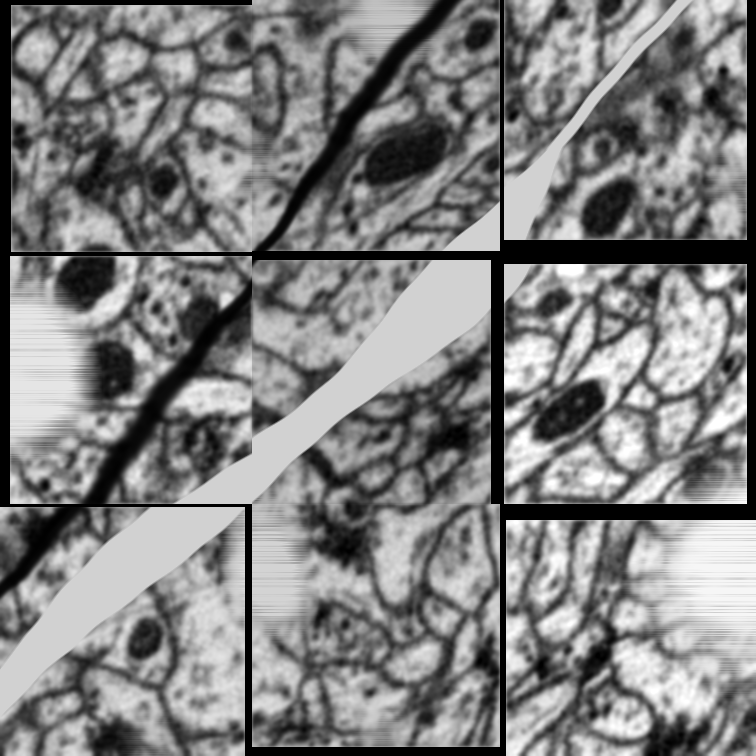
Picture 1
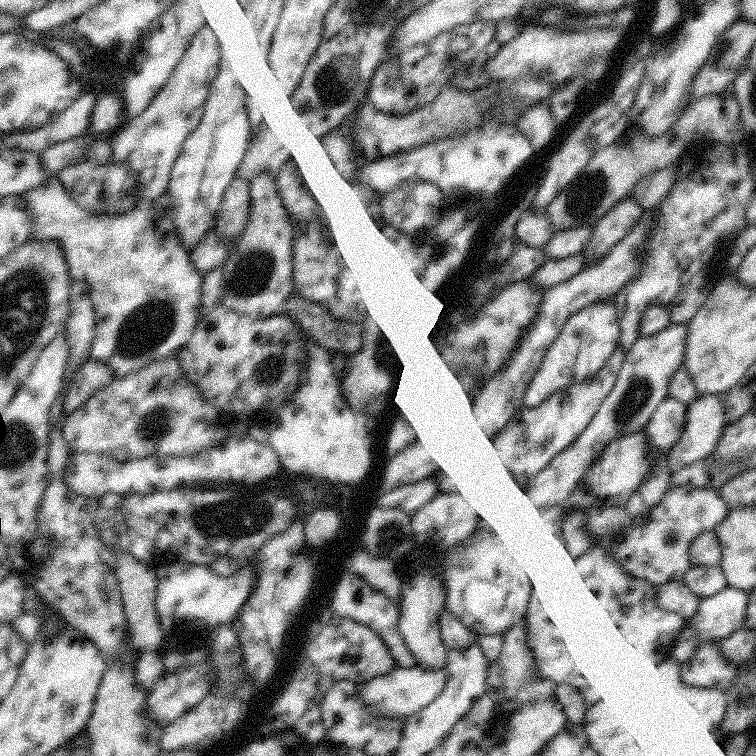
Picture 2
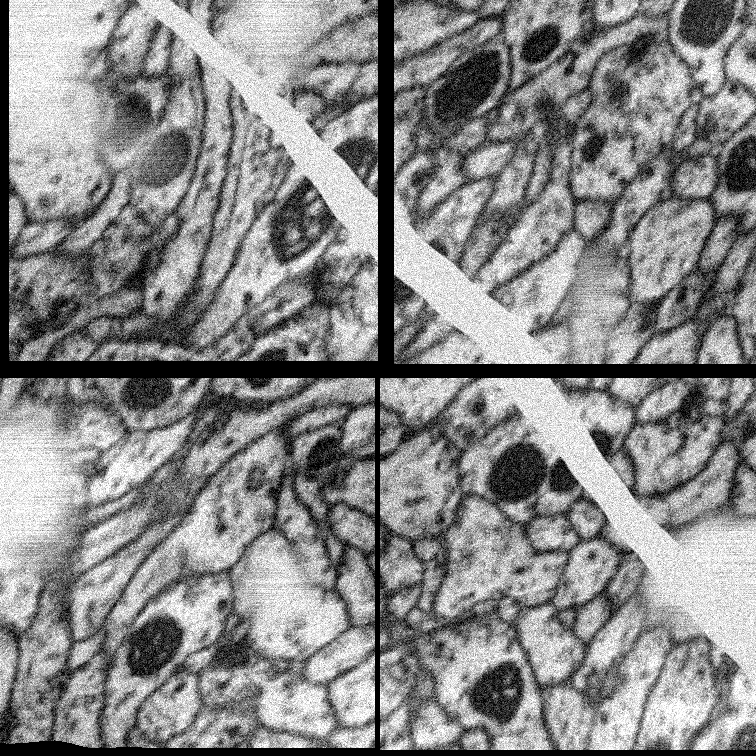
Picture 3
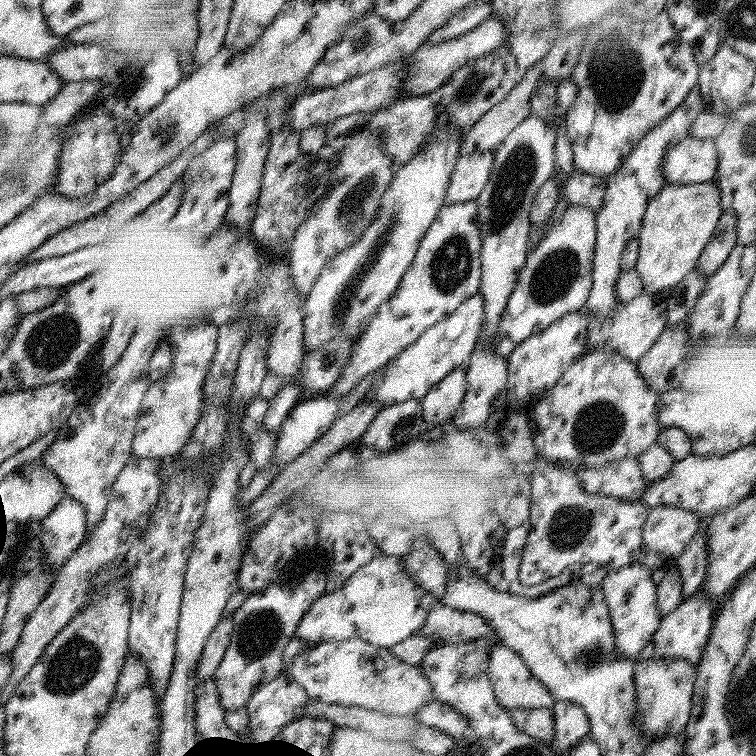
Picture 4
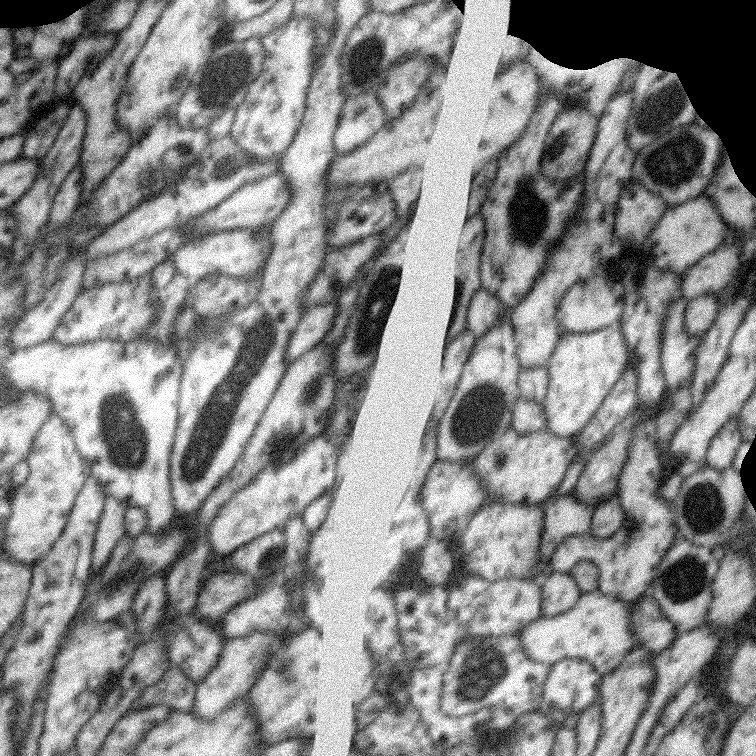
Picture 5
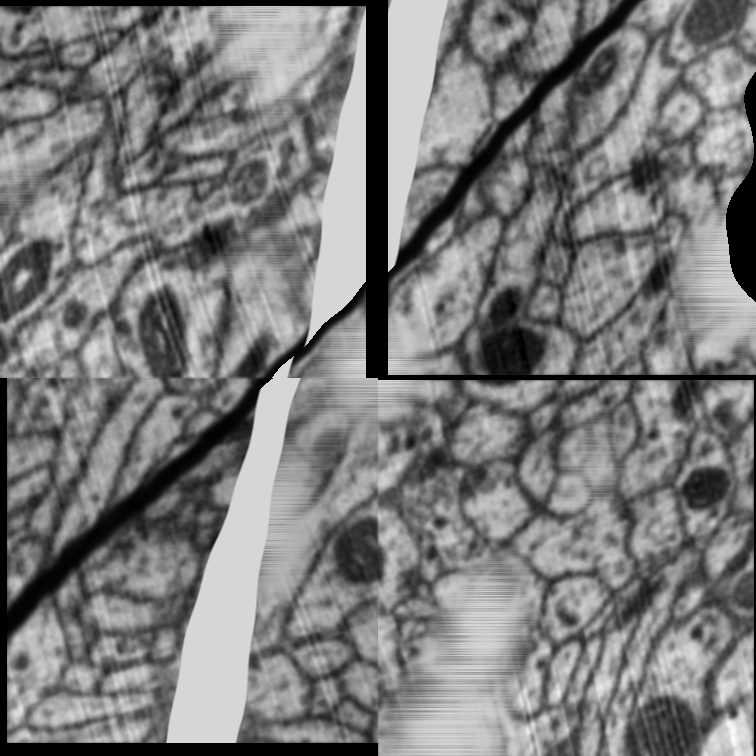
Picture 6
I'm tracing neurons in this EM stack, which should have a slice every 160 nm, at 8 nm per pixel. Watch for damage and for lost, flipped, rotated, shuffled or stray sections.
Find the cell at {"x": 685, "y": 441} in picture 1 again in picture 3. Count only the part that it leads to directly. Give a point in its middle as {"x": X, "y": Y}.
{"x": 626, "y": 339}

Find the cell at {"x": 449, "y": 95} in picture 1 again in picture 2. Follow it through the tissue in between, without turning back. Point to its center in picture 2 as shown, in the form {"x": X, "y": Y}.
{"x": 537, "y": 124}

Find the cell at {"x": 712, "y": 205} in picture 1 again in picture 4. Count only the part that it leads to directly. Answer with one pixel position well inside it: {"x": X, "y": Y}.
{"x": 694, "y": 161}

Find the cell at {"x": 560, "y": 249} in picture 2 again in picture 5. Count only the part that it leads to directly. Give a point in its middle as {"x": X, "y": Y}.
{"x": 317, "y": 322}

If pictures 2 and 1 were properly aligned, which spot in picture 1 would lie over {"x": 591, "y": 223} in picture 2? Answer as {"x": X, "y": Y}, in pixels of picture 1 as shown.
{"x": 495, "y": 183}

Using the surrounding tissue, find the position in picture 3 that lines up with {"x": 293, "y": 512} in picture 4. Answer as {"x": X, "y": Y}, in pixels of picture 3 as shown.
{"x": 206, "y": 519}

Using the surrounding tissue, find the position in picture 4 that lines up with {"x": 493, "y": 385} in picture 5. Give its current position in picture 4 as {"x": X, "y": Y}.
{"x": 571, "y": 244}

